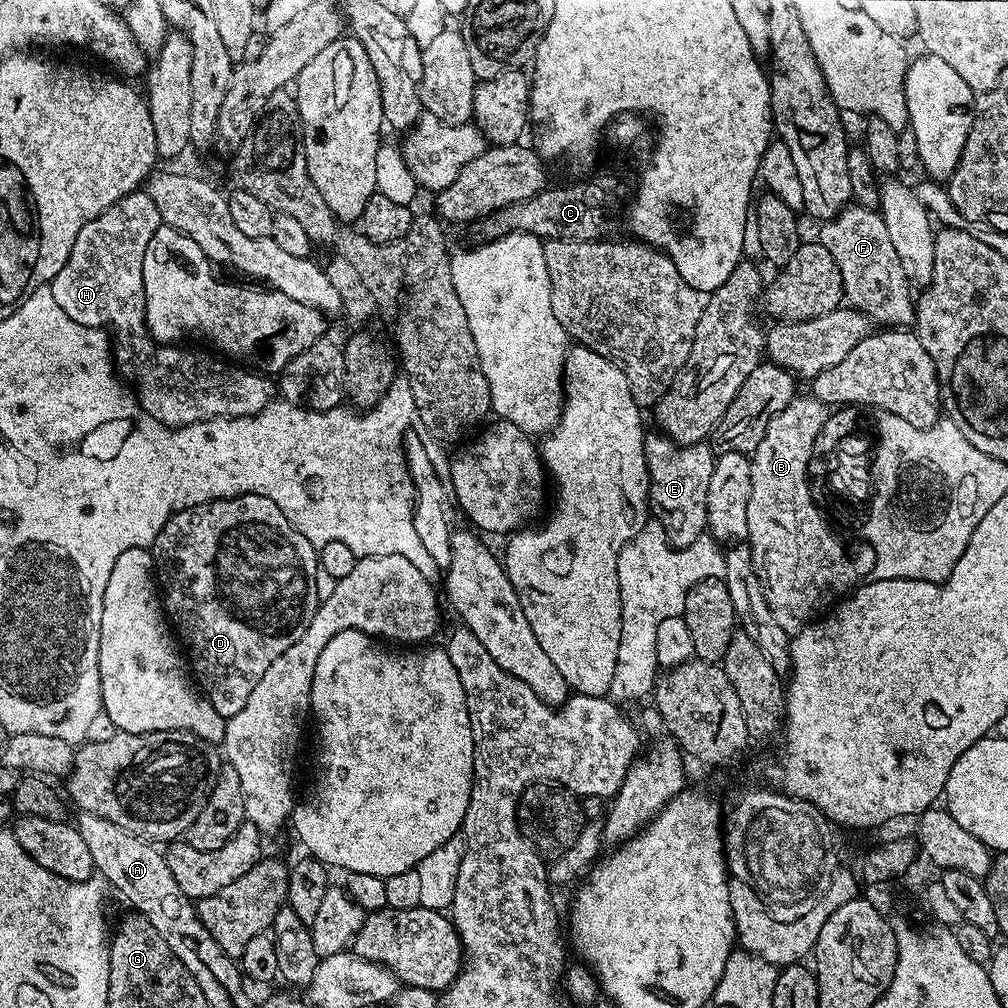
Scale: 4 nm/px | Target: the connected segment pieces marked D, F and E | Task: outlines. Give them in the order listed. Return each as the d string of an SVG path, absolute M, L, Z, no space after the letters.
M248 492L244 496L228 496L225 500L210 500L206 504L199 504L175 514L162 526L158 538L152 543L152 563L154 576L158 581L159 591L162 593L162 607L178 637L179 643L186 649L186 660L190 665L191 675L195 683L202 689L203 695L218 710L222 717L233 716L246 706L246 698L250 698L254 686L258 686L262 674L282 650L294 646L294 642L302 634L310 615L308 595L312 592L312 568L314 572L314 549L310 541L298 531L286 518L286 514L270 498Z
M853 203L832 220L823 221L819 228L818 243L830 250L830 258L834 258L842 274L844 300L856 311L864 313L869 321L876 323L877 320L880 323L877 325L892 330L907 329L916 318L914 292L906 274L902 274L898 254L894 254L886 222L879 211Z
M656 430L649 431L645 435L644 453L648 467L648 507L651 515L662 526L673 548L688 548L690 542L705 535L708 527L706 494L710 494L710 474L714 474L716 456L707 443L678 445Z

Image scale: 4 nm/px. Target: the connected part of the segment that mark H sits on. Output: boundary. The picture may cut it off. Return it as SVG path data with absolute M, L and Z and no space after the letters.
M137 190L122 198L114 206L110 206L94 222L86 222L70 250L70 258L66 258L66 266L58 270L56 277L50 281L54 298L64 304L64 308L88 328L109 328L113 330L112 340L122 348L153 347L153 340L148 335L145 322L145 287L142 279L142 258L146 258L146 246L150 246L150 238L162 226L154 200L147 191Z

